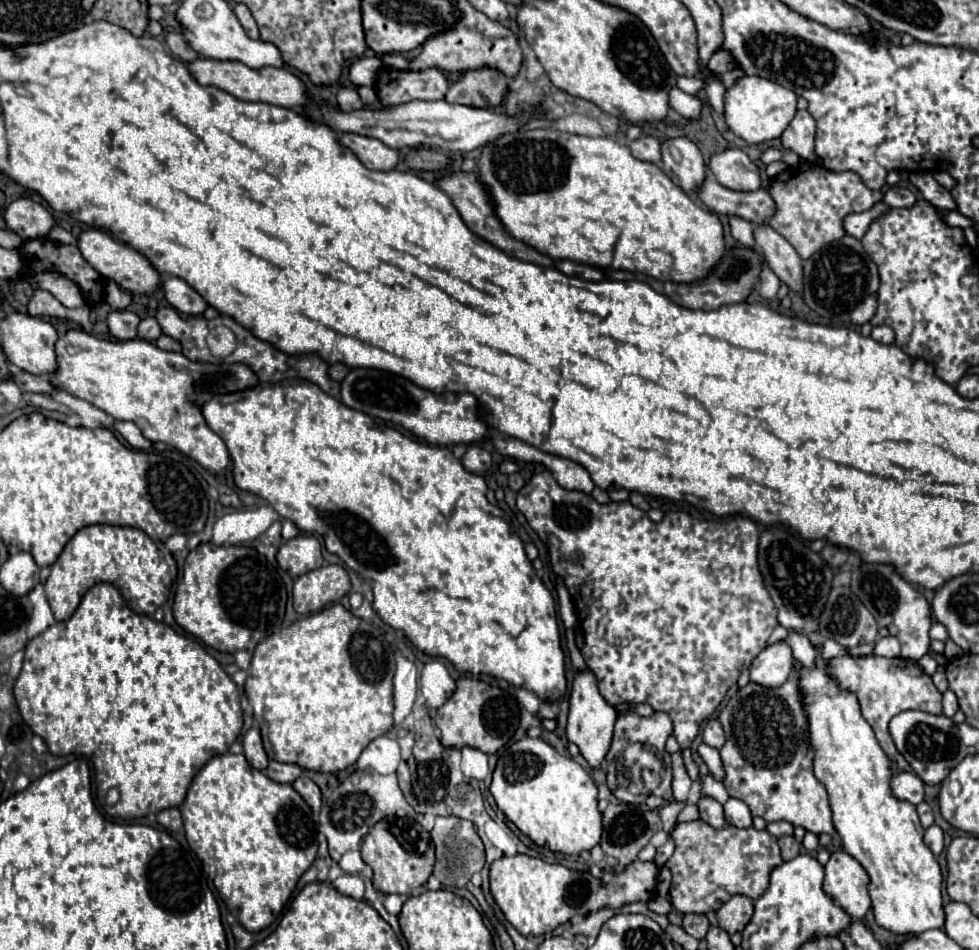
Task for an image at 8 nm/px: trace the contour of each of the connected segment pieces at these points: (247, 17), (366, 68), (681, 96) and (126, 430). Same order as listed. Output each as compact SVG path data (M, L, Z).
M236 4L236 6L234 6L234 12L236 12L236 16L238 16L238 20L240 20L242 28L244 28L244 32L246 32L250 38L254 38L254 40L260 38L258 26L256 26L256 22L254 22L248 6L246 6L246 4Z
M362 56L352 62L352 66L348 70L348 80L354 86L372 86L372 80L376 80L376 72L380 66L382 66L382 62L376 56L372 56L372 58Z
M672 88L672 92L670 92L670 106L672 106L680 116L684 116L684 118L700 120L704 102L702 102L698 96L692 96L692 94L682 92L680 88Z
M124 420L124 422L114 422L114 428L124 436L124 440L132 448L136 448L136 450L148 450L148 448L152 448L152 442L142 436L142 432L140 432L140 428L136 424Z

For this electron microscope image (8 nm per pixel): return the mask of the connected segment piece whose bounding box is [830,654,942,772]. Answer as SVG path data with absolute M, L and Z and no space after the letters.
M842 656L842 658L832 658L830 660L830 674L836 676L840 686L844 690L856 692L860 706L862 706L862 716L870 722L878 742L882 744L884 752L894 760L896 770L912 770L908 768L908 762L896 752L896 746L890 738L888 732L888 722L892 716L904 712L904 710L922 710L930 714L942 714L942 694L936 690L932 684L932 678L914 662L914 660L904 660L904 658L880 658L880 656Z

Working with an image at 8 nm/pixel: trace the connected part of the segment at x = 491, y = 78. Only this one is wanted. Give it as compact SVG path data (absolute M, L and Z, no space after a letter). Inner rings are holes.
M492 68L470 70L450 86L446 100L478 108L496 108L502 104L504 94L508 92L508 84L510 80Z

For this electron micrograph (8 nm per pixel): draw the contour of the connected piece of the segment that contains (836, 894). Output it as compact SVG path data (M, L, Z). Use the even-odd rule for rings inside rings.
M836 850L824 866L824 872L824 892L836 906L850 914L852 920L860 920L872 904L868 896L868 874L864 868L844 850Z

